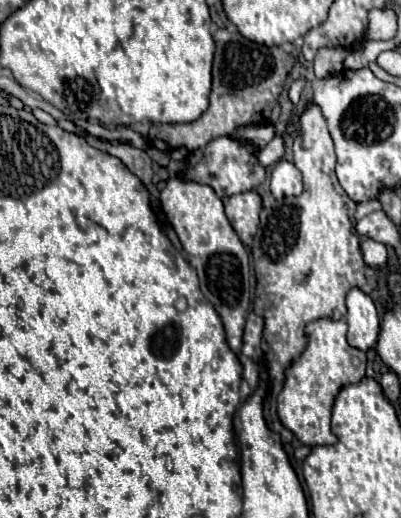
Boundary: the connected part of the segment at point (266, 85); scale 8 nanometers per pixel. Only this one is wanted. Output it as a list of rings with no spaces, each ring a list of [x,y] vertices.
[[[218,29],[214,33],[216,53],[212,67],[212,97],[234,95],[234,99],[210,99],[210,109],[192,123],[152,123],[148,131],[148,141],[156,149],[172,151],[178,147],[186,147],[188,151],[204,147],[208,141],[220,135],[232,135],[236,127],[250,123],[266,123],[272,107],[278,103],[278,95],[284,87],[286,75],[294,65],[292,55],[282,51],[280,47],[264,47],[254,41],[248,41],[240,33],[228,33],[226,29]]]

